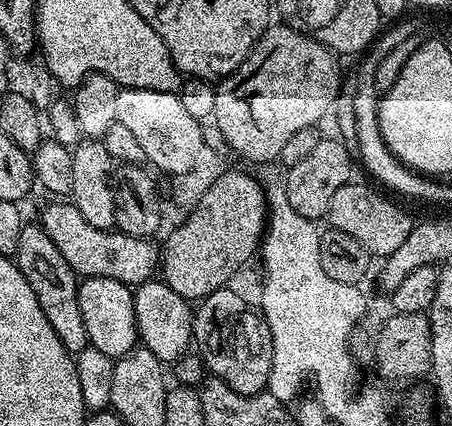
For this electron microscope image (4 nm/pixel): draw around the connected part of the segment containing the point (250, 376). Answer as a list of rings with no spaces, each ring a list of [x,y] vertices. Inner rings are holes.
[[[221,289],[199,300],[192,321],[195,350],[215,378],[226,381],[234,393],[261,394],[268,386],[272,364],[272,338],[268,322],[233,289]]]

